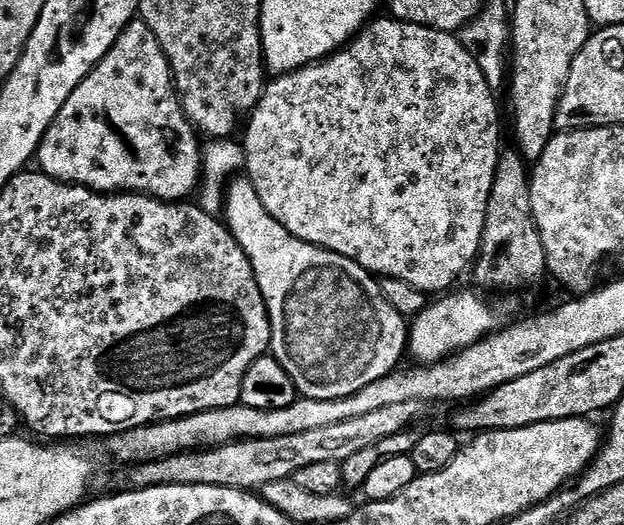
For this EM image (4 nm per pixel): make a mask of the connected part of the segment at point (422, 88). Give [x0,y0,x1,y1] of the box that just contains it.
[242,20,502,295]

